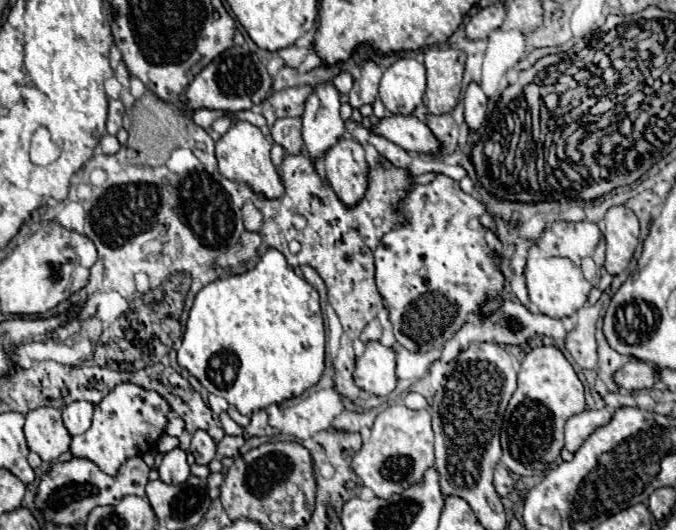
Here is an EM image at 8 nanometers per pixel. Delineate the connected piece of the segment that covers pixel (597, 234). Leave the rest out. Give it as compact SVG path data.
M589 220L581 222L553 222L527 250L525 264L525 284L529 290L529 300L539 308L541 314L551 318L573 316L579 308L587 304L587 296L593 288L581 272L581 260L591 258L601 240L601 228Z

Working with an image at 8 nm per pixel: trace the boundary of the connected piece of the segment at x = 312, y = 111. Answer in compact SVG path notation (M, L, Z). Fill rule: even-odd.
M317 86L311 98L305 102L303 140L311 162L323 160L327 150L345 136L345 122L339 114L339 92L335 86Z

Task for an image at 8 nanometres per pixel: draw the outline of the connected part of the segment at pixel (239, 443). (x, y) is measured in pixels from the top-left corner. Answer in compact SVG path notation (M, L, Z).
M229 436L225 437L217 443L217 453L222 457L235 458L240 455L240 449L245 443L243 436Z

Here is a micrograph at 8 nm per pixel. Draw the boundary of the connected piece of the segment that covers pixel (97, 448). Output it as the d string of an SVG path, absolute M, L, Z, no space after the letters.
M121 382L99 404L95 404L91 428L85 434L73 436L69 450L77 458L89 458L103 472L115 474L123 460L155 450L157 440L167 430L169 414L169 402L155 390L145 390L133 382Z

